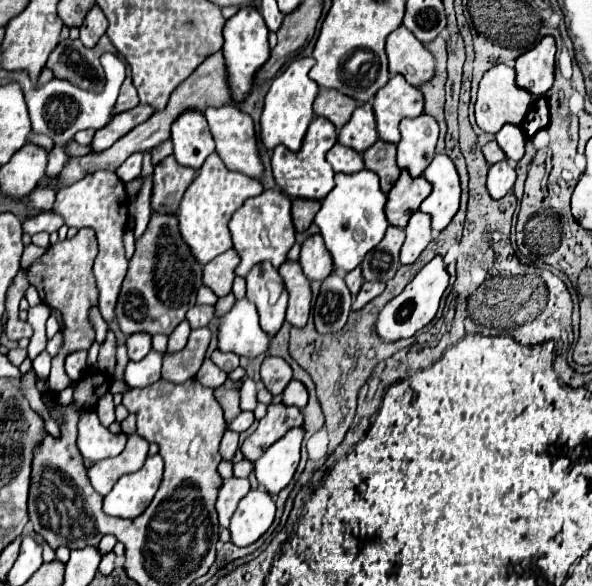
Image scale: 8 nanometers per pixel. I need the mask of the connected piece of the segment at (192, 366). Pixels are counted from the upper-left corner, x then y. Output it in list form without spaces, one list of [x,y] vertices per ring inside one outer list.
[[[200,327],[194,329],[188,337],[188,343],[184,349],[176,353],[166,353],[162,364],[162,377],[172,383],[182,383],[194,377],[204,361],[204,355],[210,345],[210,329]]]

